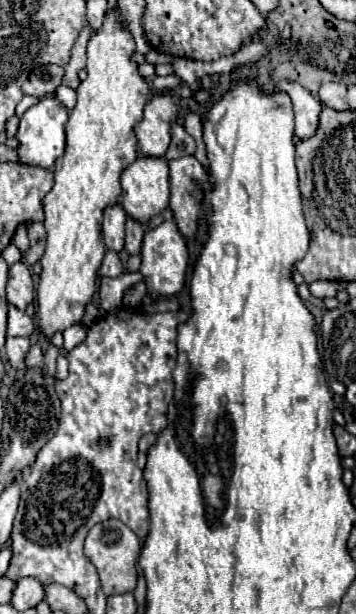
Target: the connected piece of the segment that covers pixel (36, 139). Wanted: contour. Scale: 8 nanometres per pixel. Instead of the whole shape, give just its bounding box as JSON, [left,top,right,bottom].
[16,95,68,169]

